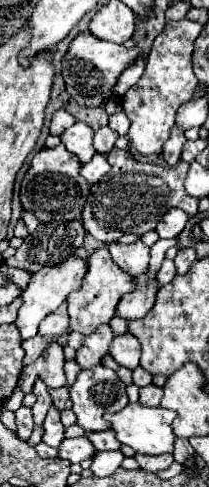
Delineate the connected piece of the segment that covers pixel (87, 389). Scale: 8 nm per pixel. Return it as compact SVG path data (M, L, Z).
M93 366L93 370L81 370L77 374L77 380L69 386L71 400L73 400L73 412L77 414L77 424L85 432L99 432L107 430L111 424L103 420L105 412L119 412L123 406L127 406L127 392L125 384L117 378L117 374L111 368L105 366Z

